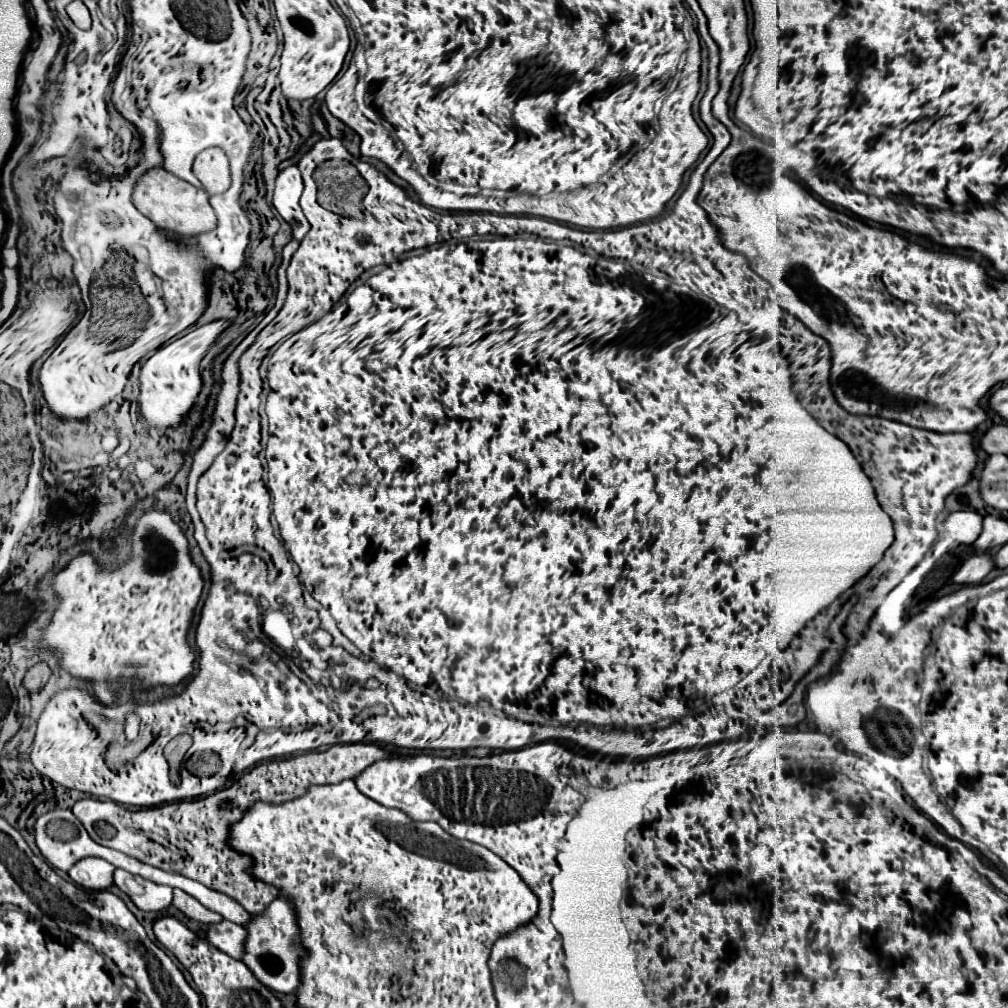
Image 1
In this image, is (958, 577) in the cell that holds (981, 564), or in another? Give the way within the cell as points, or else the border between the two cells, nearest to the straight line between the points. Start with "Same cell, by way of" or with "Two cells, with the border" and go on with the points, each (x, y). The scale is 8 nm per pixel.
Same cell, by way of (969, 567)

